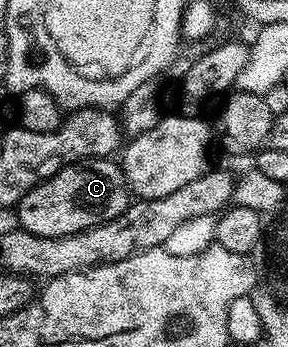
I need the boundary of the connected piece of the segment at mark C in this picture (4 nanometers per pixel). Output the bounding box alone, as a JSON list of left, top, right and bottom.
[16,158,132,239]

